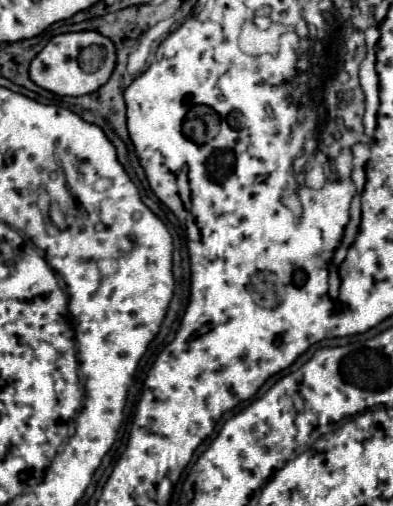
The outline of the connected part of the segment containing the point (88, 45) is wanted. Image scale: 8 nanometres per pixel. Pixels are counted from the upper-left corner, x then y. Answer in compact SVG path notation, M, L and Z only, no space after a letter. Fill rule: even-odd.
M81 31L53 37L43 47L43 51L31 61L29 77L35 85L55 95L79 97L93 93L101 85L105 85L113 69L115 69L115 47L111 39L99 35L97 31Z

